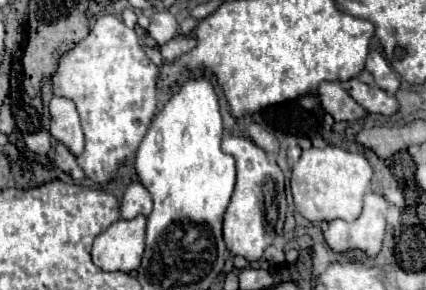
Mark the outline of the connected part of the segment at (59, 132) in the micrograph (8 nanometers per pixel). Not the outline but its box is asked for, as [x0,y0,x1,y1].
[48,95,84,155]

